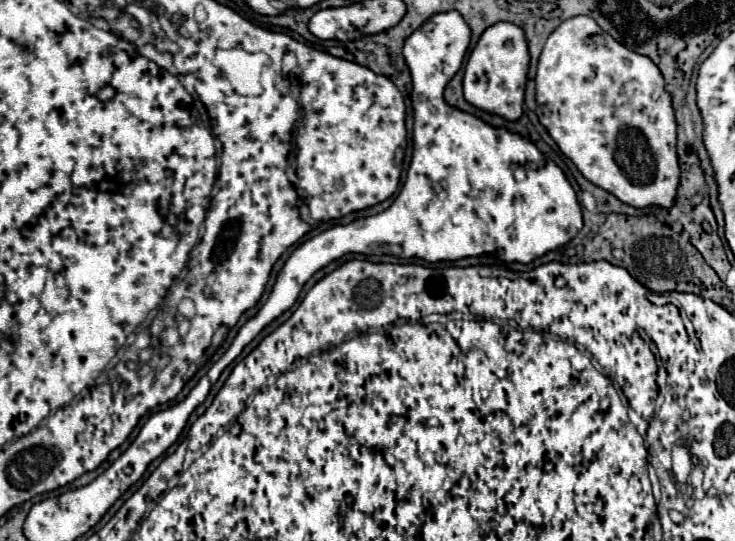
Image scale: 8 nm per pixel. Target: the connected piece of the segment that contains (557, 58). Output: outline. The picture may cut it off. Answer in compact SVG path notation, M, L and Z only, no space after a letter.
M574 16L562 22L546 40L536 72L536 114L564 156L568 156L582 176L614 194L620 202L646 208L672 208L678 196L680 164L676 154L676 120L672 98L664 88L664 78L658 72L658 102L654 100L652 78L658 66L650 64L648 56L636 54L616 42L590 16Z

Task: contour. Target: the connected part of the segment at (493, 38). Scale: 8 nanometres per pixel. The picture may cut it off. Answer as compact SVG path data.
M496 22L488 26L474 50L470 52L470 58L464 68L464 98L474 108L502 116L510 122L518 120L522 116L524 106L524 90L526 90L526 74L530 66L530 52L528 52L528 40L520 26L512 22Z

